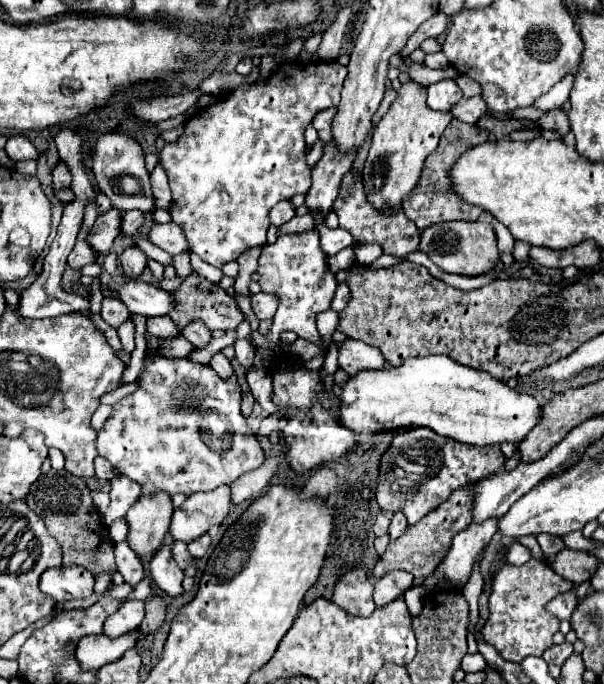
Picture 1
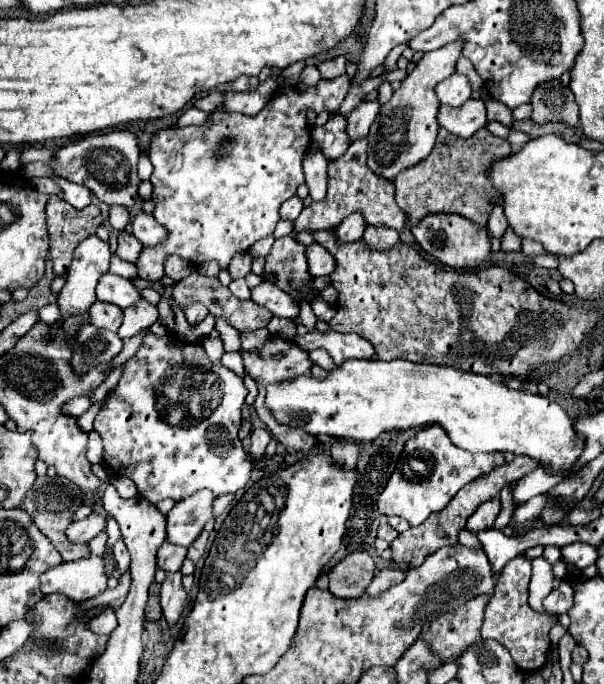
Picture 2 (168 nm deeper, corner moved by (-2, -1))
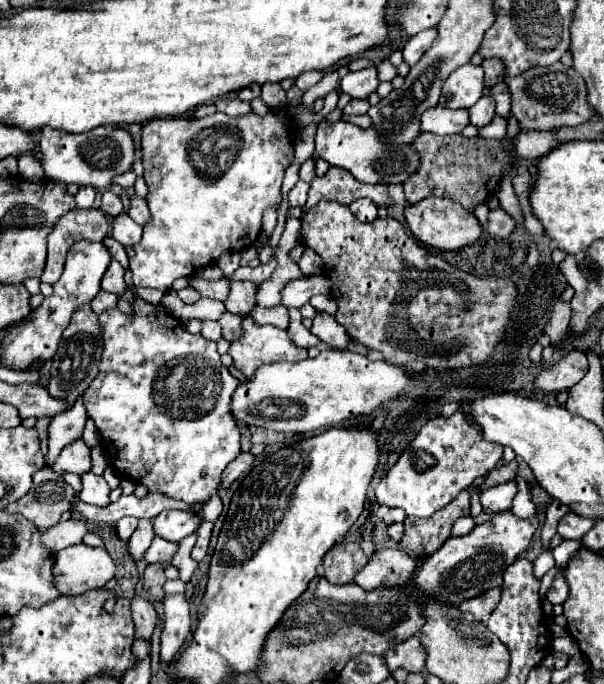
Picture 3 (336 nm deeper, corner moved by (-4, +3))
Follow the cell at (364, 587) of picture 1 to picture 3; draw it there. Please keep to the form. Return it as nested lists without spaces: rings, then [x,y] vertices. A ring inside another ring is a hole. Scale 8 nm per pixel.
[[[338,543],[324,557],[324,577],[336,585],[350,583],[366,561],[368,557],[362,553],[358,543]]]

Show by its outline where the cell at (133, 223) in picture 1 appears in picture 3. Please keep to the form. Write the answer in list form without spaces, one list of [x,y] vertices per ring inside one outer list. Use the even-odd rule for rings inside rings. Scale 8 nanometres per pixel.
[[[104,191],[102,193],[102,211],[108,213],[108,215],[112,215],[112,217],[116,217],[118,213],[122,213],[124,209],[122,209],[120,197],[116,193],[112,193],[112,191]]]

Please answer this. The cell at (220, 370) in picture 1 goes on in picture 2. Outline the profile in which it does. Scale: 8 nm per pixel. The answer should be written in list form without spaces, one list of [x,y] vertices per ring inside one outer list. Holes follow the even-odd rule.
[[[204,339],[202,341],[202,345],[204,345],[204,349],[206,349],[206,355],[210,357],[210,361],[212,363],[220,363],[220,359],[222,359],[222,355],[226,353],[224,351],[224,345],[222,345],[222,341],[220,339]]]

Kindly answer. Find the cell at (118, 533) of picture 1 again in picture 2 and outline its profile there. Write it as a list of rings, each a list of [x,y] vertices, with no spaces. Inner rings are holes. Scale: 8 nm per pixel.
[[[102,532],[88,542],[89,549],[92,555],[102,557],[106,550],[106,532]]]

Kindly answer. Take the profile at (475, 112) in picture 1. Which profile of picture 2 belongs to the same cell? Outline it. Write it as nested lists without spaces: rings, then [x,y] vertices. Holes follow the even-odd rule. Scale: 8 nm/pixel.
[[[468,99],[462,107],[442,105],[438,121],[450,133],[456,133],[460,137],[472,137],[480,127],[486,125],[486,107],[480,99]]]

